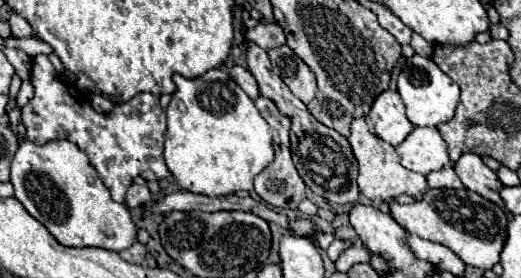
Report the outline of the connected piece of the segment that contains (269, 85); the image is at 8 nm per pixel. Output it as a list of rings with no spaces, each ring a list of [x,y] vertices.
[[[246,41],[246,45],[250,45],[246,49],[248,71],[258,81],[260,95],[274,101],[278,111],[282,115],[290,117],[290,121],[292,121],[290,133],[296,139],[292,143],[292,159],[294,159],[294,165],[296,165],[300,177],[304,179],[306,187],[310,187],[316,195],[324,197],[330,203],[342,203],[342,205],[344,203],[356,203],[358,195],[360,195],[360,189],[358,189],[358,183],[356,183],[358,163],[356,163],[356,157],[354,157],[352,149],[348,147],[348,141],[340,133],[336,133],[334,129],[330,131],[326,125],[322,125],[320,121],[316,121],[312,117],[308,107],[298,97],[294,97],[292,91],[284,85],[284,81],[272,71],[268,53],[262,47],[258,47],[252,41]]]

